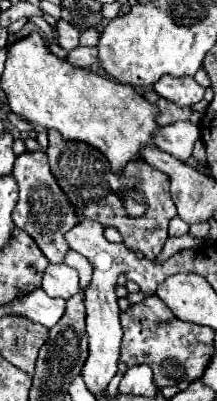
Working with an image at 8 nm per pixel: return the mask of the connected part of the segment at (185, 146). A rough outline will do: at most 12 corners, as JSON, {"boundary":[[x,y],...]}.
{"boundary":[[173,122],[153,132],[163,152],[187,160],[199,138],[191,122]]}

